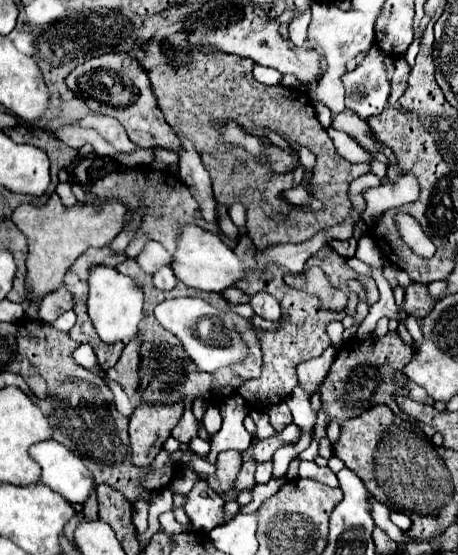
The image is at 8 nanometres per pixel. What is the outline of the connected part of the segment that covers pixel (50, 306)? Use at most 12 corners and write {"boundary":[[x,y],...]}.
{"boundary":[[66,288],[44,296],[38,308],[42,322],[52,324],[72,310]]}

